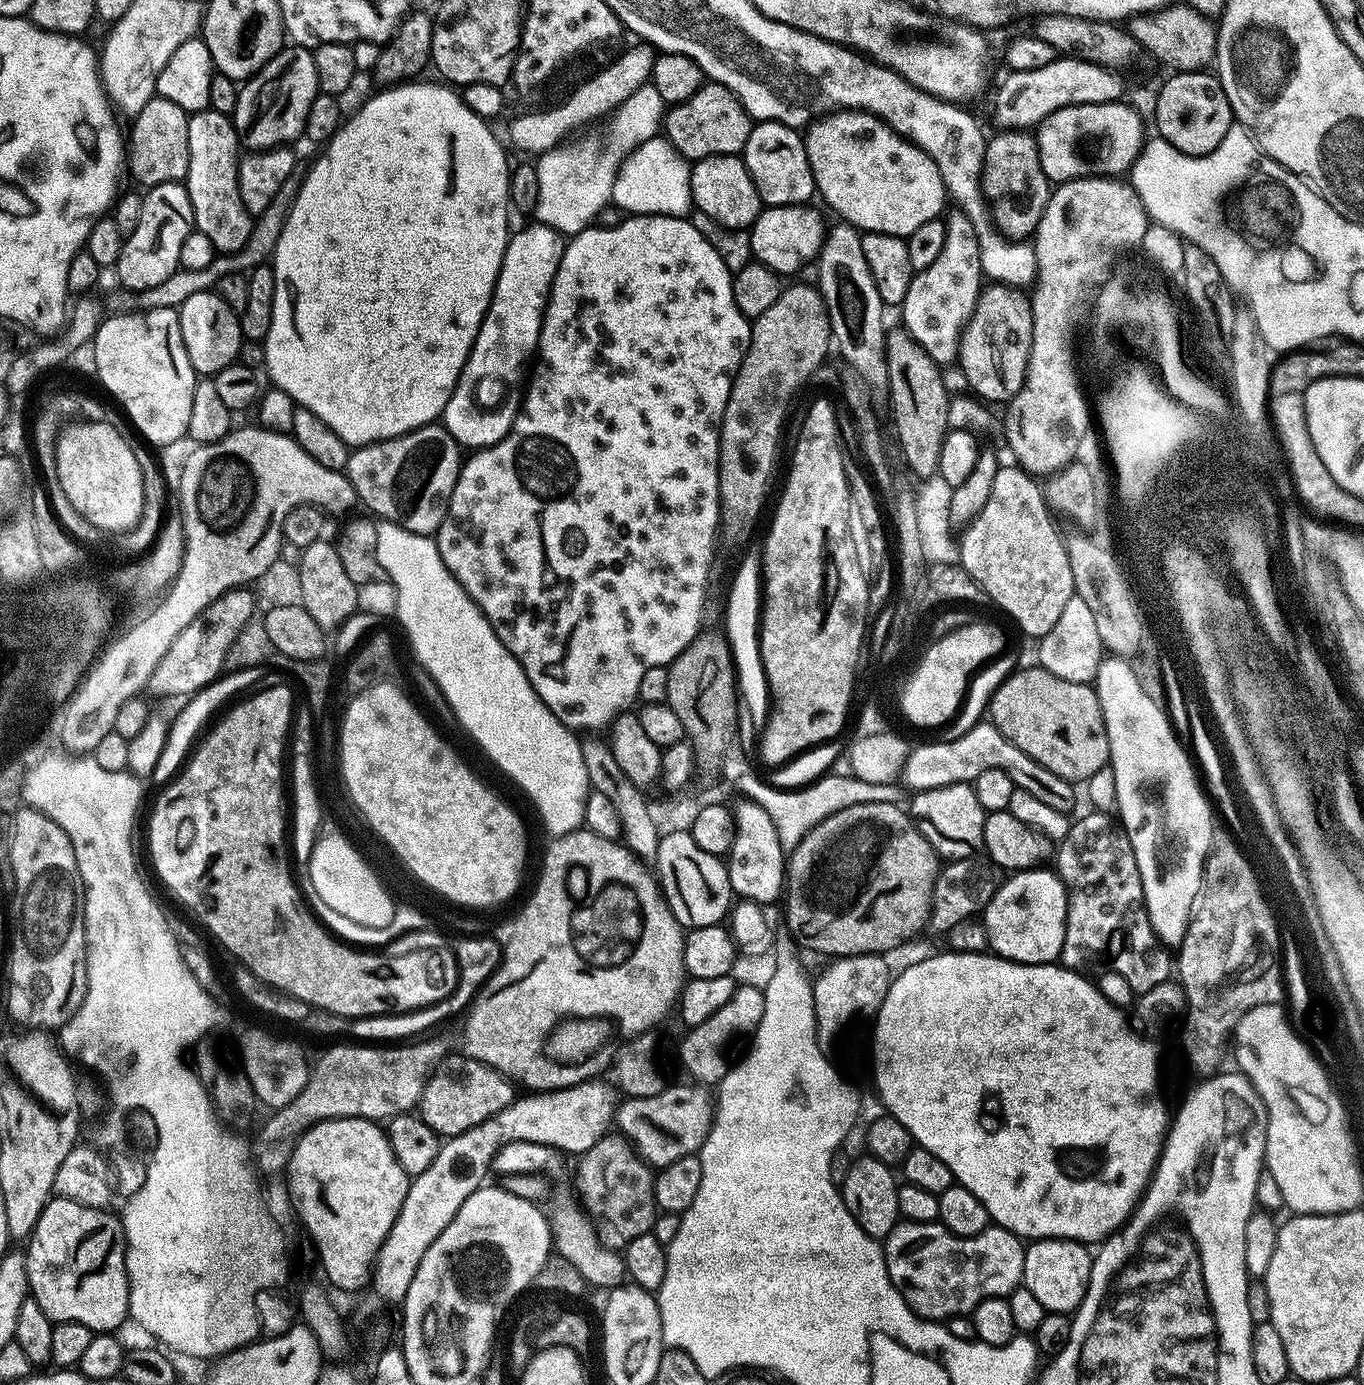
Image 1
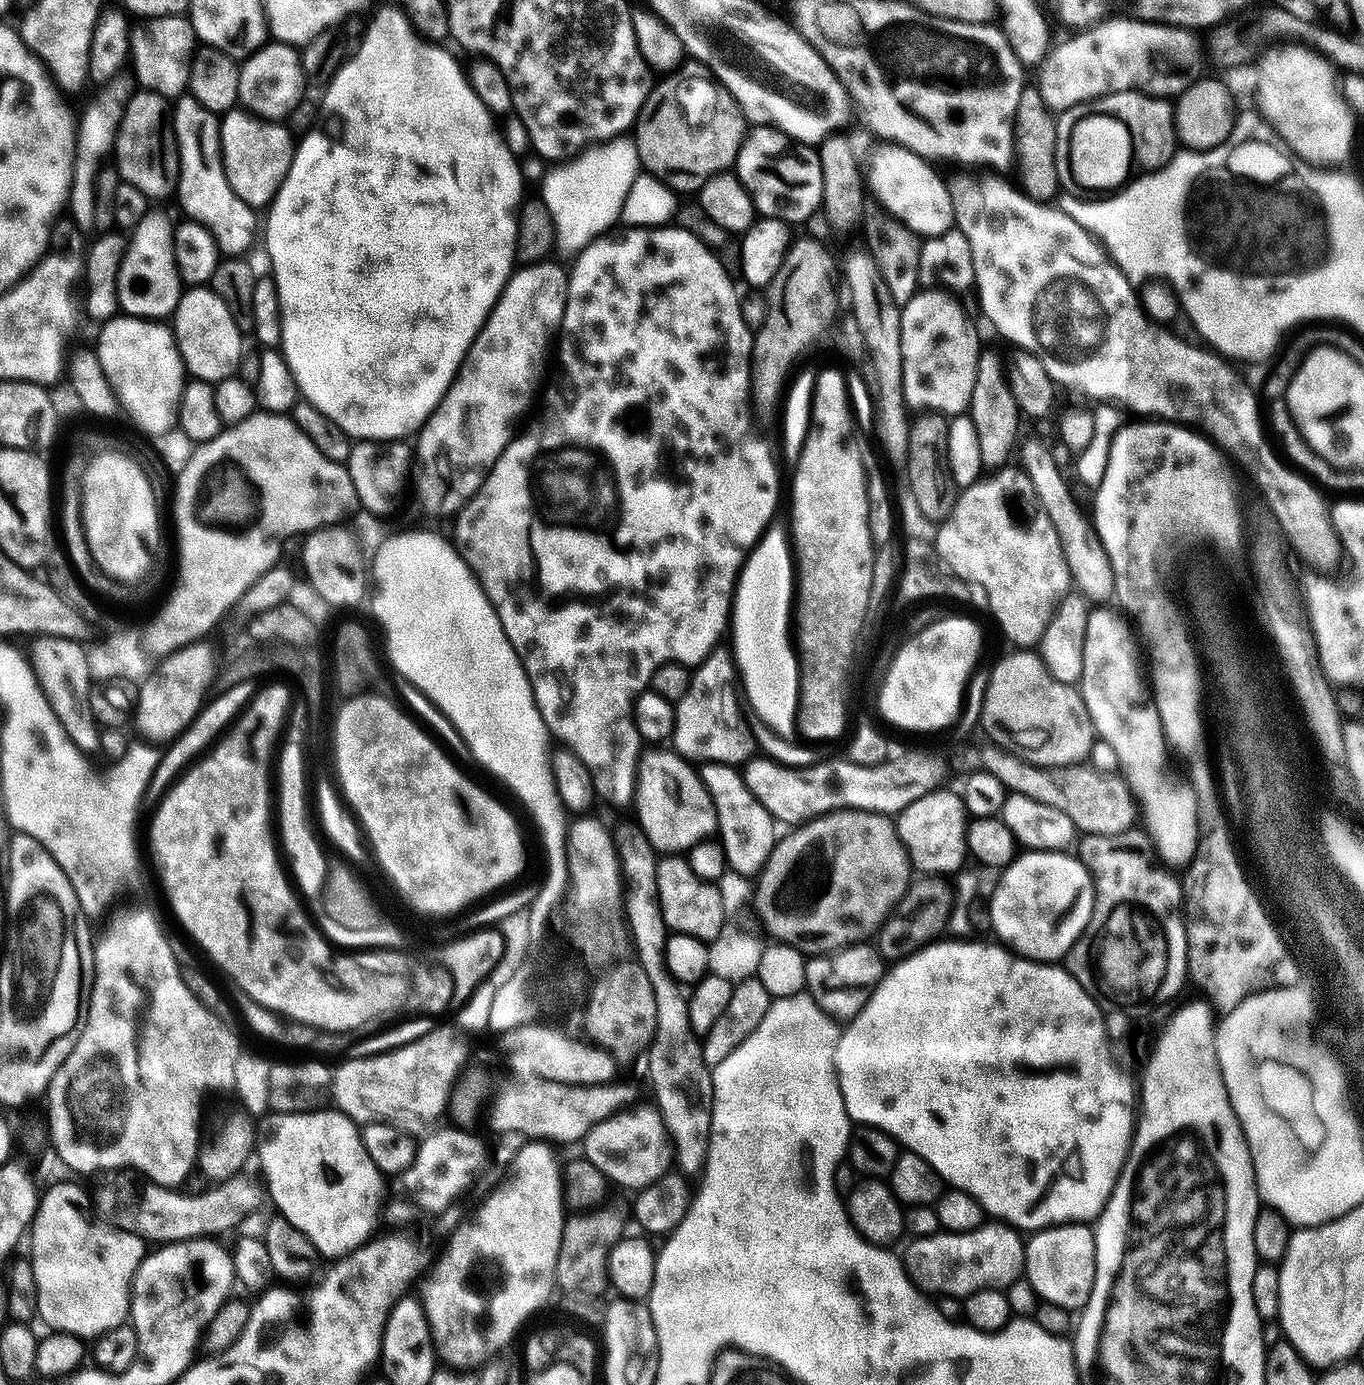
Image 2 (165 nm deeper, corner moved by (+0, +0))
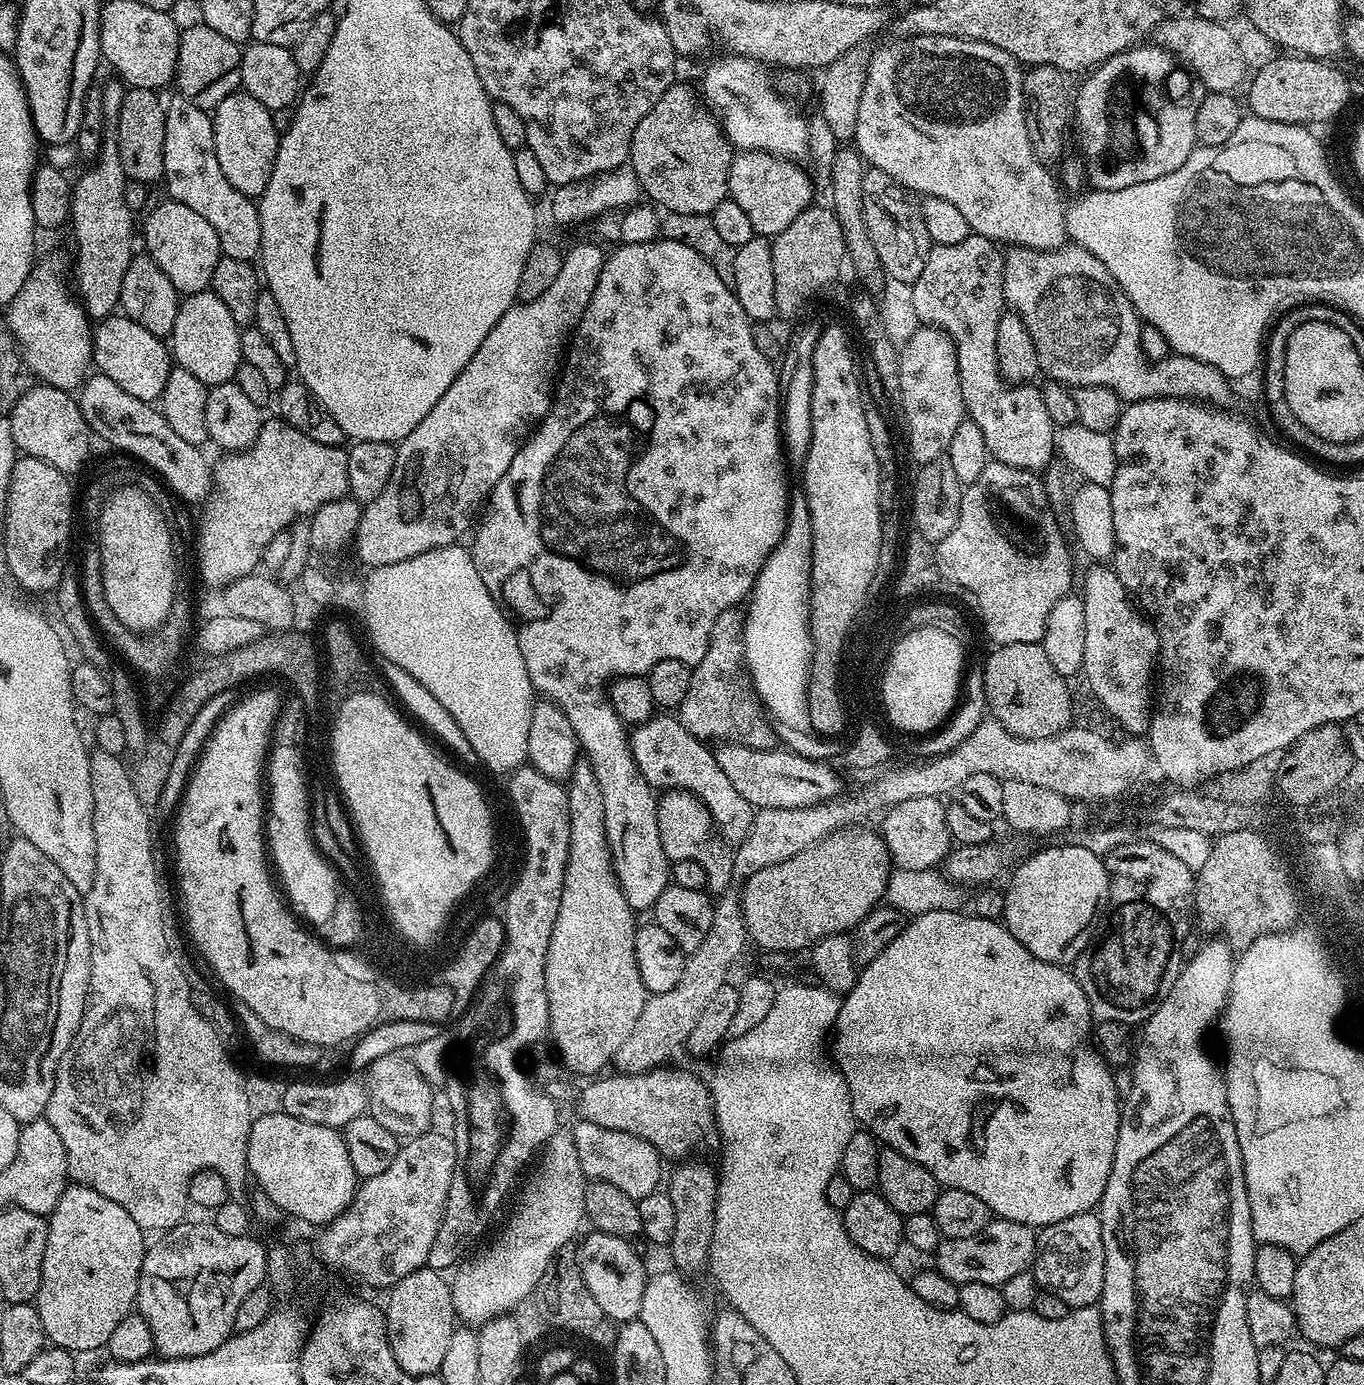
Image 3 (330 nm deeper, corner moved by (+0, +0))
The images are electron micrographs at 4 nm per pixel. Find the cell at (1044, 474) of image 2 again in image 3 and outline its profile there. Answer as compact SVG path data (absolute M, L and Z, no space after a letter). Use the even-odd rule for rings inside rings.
M969 234L954 246L937 244L929 247L926 266L922 266L922 274L918 274L918 278L910 287L917 321L921 325L941 329L952 339L952 344L956 348L964 411L984 431L991 459L997 464L1005 464L1011 468L1023 470L1025 473L1026 471L1043 473L1054 459L1055 442L1054 425L1046 410L1046 402L1042 398L1039 387L1031 383L1008 383L1001 376L1000 367L996 361L998 322L1006 308L1004 258L1001 249L993 241L975 234Z

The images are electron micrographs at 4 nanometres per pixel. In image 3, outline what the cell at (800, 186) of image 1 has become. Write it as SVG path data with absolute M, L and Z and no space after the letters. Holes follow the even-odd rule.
M741 151L730 166L728 175L728 196L750 218L753 233L758 236L775 238L813 203L814 180L800 169L794 160L785 160L769 152Z

